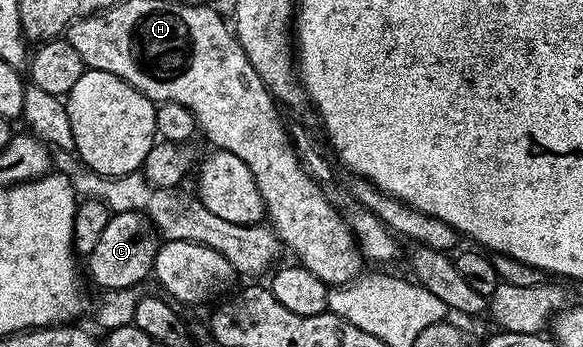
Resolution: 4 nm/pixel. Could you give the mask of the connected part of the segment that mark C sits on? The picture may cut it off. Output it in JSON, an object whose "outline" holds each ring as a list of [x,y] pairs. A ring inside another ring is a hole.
{"outline":[[[135,211],[114,213],[107,228],[103,228],[99,244],[95,244],[95,252],[87,255],[89,274],[94,284],[102,286],[105,292],[128,286],[140,287],[141,281],[153,274],[153,261],[158,247],[159,234],[145,215]]]}

